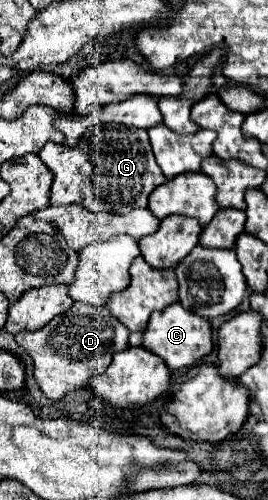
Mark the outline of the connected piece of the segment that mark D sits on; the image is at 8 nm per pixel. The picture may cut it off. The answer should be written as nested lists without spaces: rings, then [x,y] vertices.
[[[74,303],[64,315],[54,317],[46,327],[30,333],[16,333],[16,343],[32,357],[34,377],[38,387],[48,399],[60,399],[66,393],[88,385],[88,381],[102,373],[116,351],[128,349],[126,327],[106,311],[106,307],[90,307],[86,303]]]

